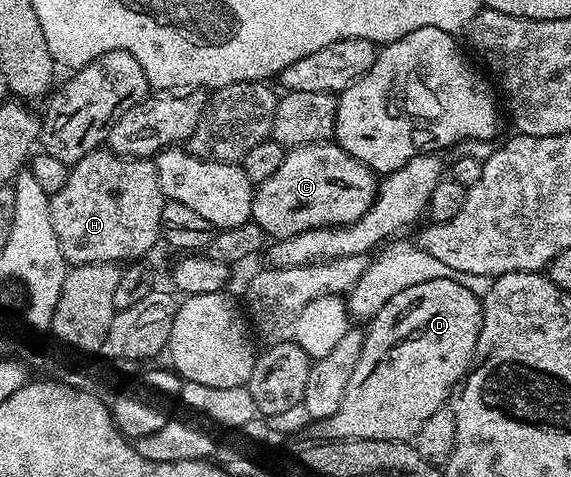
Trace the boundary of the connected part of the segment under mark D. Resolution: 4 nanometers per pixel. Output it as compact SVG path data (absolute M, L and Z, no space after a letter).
M450 277L411 285L411 289L395 293L395 297L391 297L391 301L387 301L387 305L373 316L365 331L359 365L355 365L355 373L351 373L351 381L347 381L343 405L330 419L324 420L326 440L413 441L419 429L423 429L427 417L450 402L455 388L464 380L474 362L483 306L479 295L456 281L461 282Z

